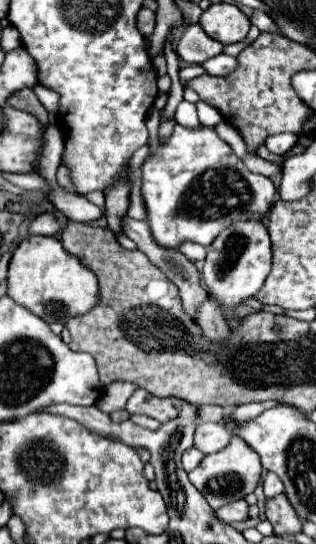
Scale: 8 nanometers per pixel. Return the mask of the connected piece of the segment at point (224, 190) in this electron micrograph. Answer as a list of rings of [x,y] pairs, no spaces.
[[[175,124],[175,130],[167,144],[159,144],[157,154],[149,156],[143,162],[143,198],[149,214],[149,228],[153,232],[153,238],[161,246],[177,248],[183,240],[193,240],[197,244],[209,246],[215,240],[215,236],[219,236],[219,232],[227,228],[227,224],[239,220],[263,220],[267,216],[275,196],[273,182],[267,176],[249,172],[247,166],[231,154],[231,146],[217,136],[215,128],[203,124],[199,128],[183,128],[181,124]]]

